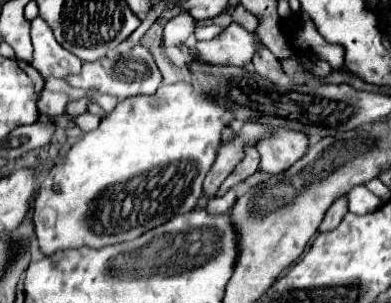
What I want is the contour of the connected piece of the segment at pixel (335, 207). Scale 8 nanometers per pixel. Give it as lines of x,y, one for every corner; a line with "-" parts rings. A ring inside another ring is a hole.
341,195
341,197
327,209
325,219
323,219
319,231
323,233
323,231
331,231
331,229
335,229
335,227
341,223
341,219
343,219
345,213
347,213
347,195

